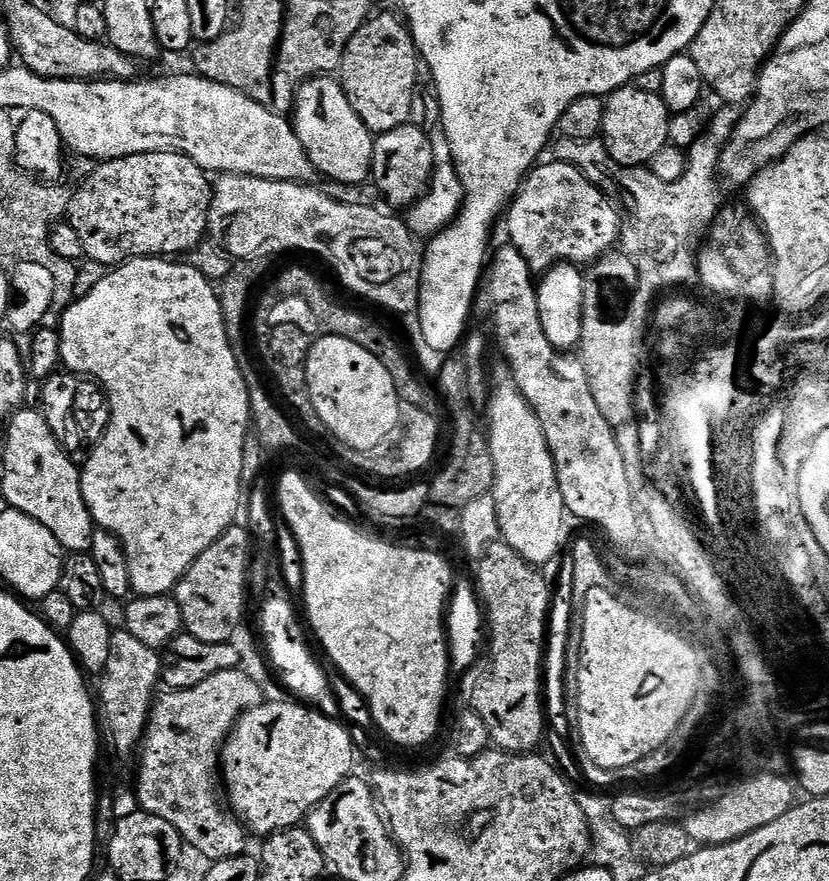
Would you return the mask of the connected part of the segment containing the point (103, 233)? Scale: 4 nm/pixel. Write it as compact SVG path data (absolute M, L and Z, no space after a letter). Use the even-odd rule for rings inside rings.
M147 152L146 154L134 154L133 156L123 156L117 160L106 160L95 165L96 168L83 181L84 192L80 196L76 195L74 191L72 195L76 197L76 204L68 200L72 205L72 219L76 220L76 232L78 238L81 240L81 245L84 248L84 256L90 261L92 257L96 256L91 263L98 266L102 260L116 260L120 265L137 256L155 256L157 258L176 258L179 252L188 252L196 243L199 242L200 236L202 240L202 228L196 225L196 220L192 215L196 212L196 200L192 197L192 188L188 185L188 176L184 173L186 164L181 157L177 156L175 152Z

